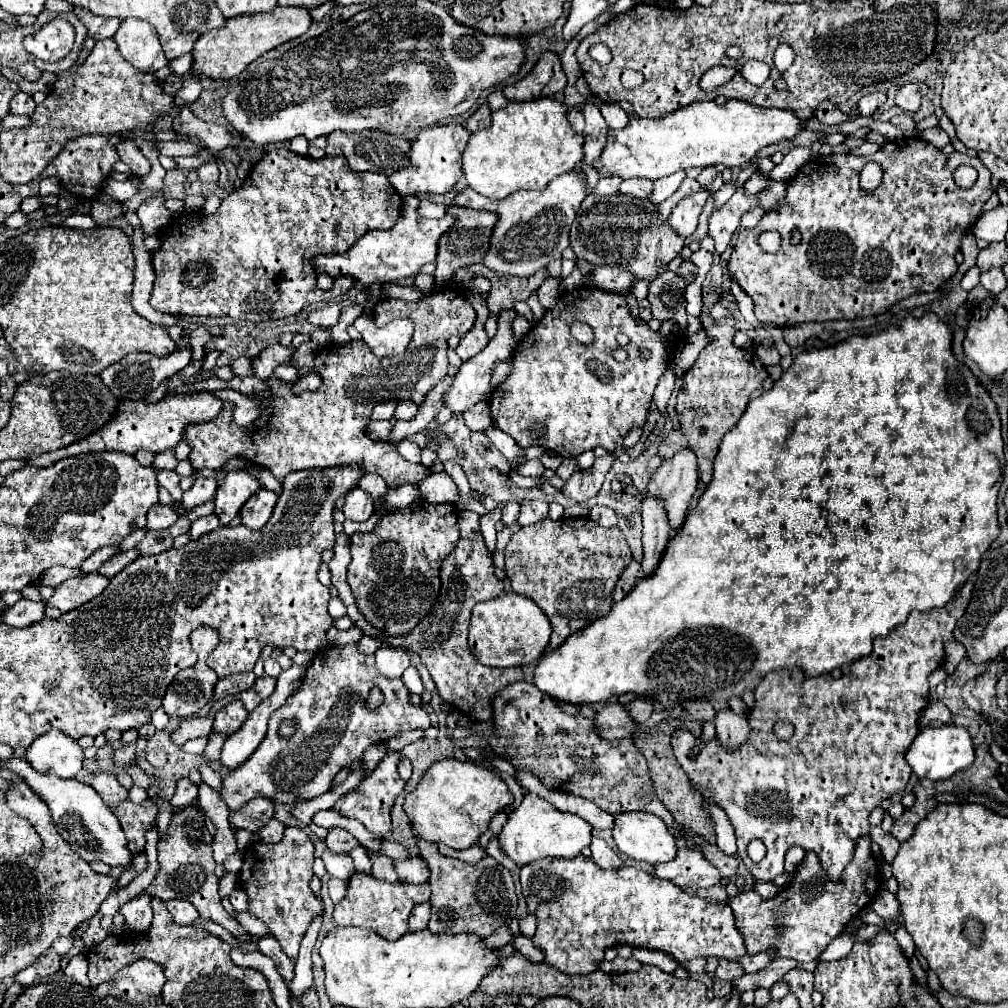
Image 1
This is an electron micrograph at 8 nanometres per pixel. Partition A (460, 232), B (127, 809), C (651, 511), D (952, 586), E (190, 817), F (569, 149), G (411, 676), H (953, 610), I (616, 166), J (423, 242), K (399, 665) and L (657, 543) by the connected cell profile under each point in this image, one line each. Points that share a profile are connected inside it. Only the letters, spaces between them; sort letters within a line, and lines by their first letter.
A
B
C L
D
E
F
G
H
I
J
K

